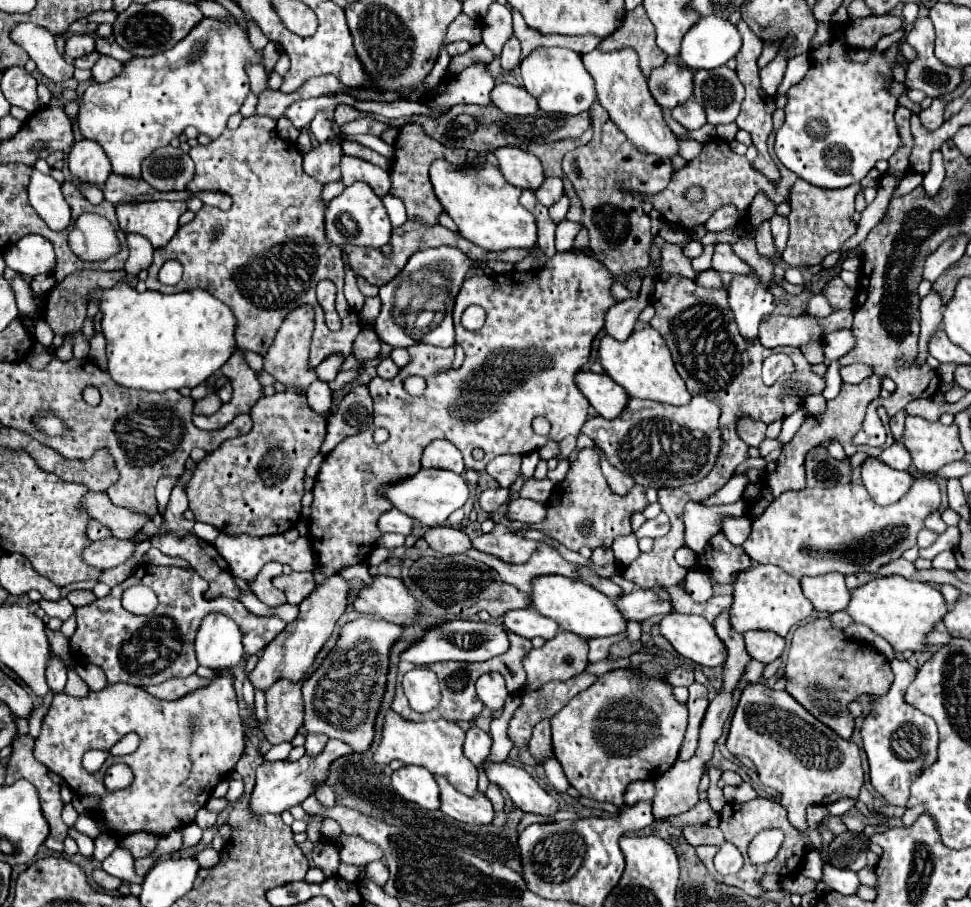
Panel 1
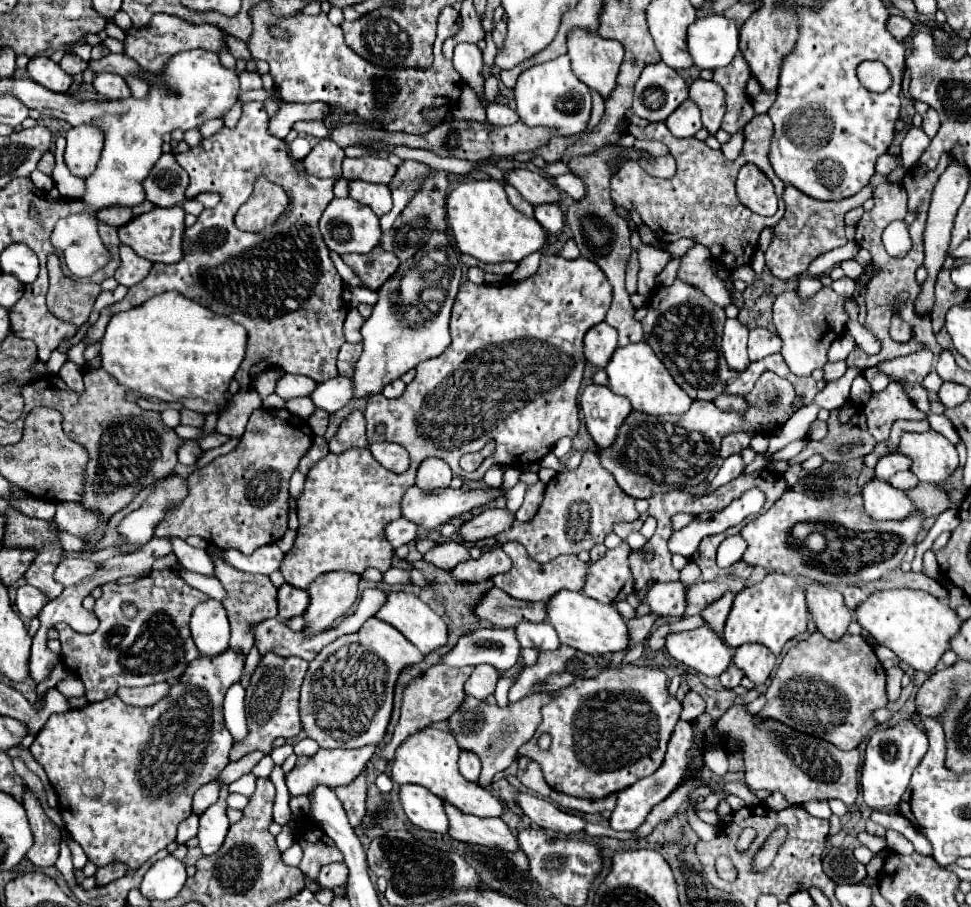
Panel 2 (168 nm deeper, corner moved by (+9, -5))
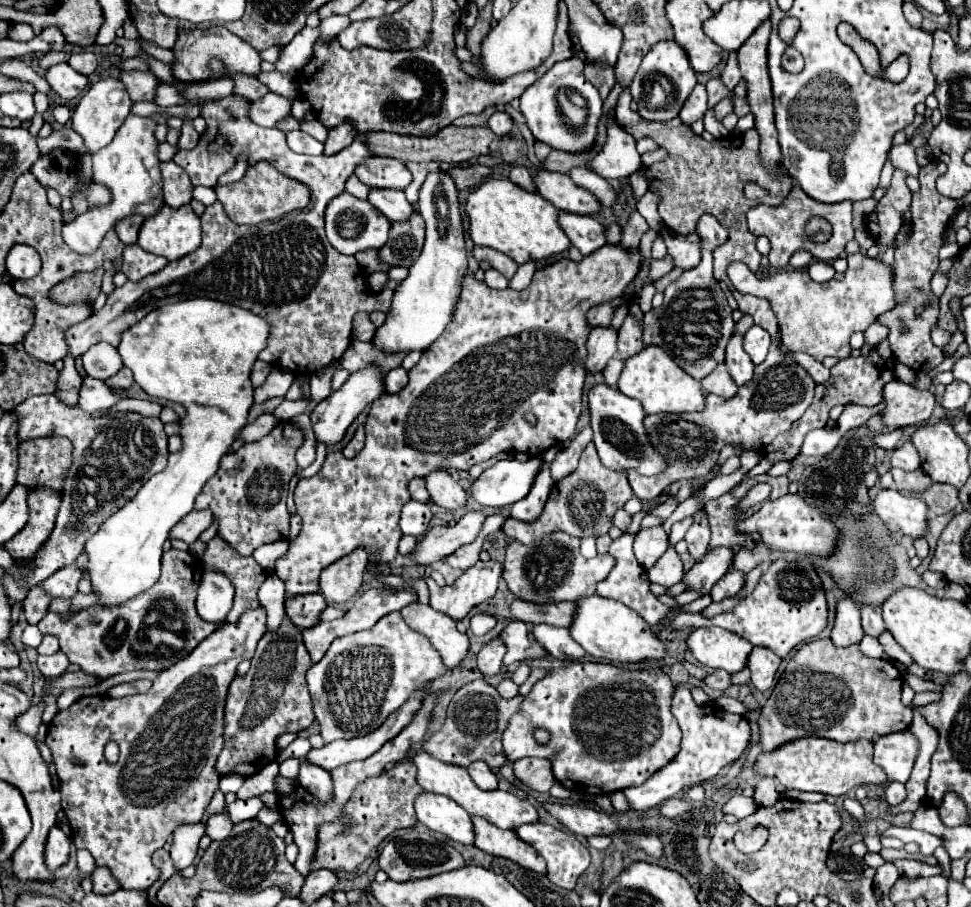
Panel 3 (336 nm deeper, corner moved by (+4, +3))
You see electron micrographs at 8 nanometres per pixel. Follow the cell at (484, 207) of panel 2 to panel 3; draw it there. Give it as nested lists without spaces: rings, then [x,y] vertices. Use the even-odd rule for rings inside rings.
[[[486,179],[480,187],[472,189],[466,201],[470,217],[470,237],[480,247],[490,247],[512,257],[516,263],[546,261],[548,257],[568,251],[570,239],[558,223],[558,209],[542,199],[540,193],[528,193],[510,179]]]

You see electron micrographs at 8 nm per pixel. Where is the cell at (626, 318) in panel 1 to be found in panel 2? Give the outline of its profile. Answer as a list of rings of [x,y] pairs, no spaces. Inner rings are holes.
[[[605,321],[597,323],[585,333],[585,355],[589,363],[605,367],[615,349],[617,349],[617,331],[609,323]]]

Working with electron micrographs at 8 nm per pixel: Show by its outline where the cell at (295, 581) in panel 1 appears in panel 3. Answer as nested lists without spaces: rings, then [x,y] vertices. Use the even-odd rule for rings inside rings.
[[[322,593],[298,595],[286,601],[286,615],[298,627],[304,627],[304,629],[314,627],[320,621],[320,615],[324,609],[326,609],[326,599],[322,597]]]

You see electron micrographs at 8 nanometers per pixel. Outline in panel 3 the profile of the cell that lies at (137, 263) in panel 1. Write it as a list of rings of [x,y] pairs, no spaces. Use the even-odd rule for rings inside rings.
[[[128,245],[124,247],[124,265],[122,265],[122,273],[130,279],[130,281],[140,281],[146,275],[152,275],[160,269],[164,269],[168,265],[168,259],[160,257],[160,255],[152,255],[148,251],[144,251],[138,245]]]

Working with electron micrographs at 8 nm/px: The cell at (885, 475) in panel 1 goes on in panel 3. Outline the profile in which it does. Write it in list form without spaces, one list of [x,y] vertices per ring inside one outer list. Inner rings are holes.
[[[880,489],[874,499],[874,511],[890,529],[900,529],[906,537],[920,539],[926,535],[928,507],[922,499],[906,497],[896,489]]]

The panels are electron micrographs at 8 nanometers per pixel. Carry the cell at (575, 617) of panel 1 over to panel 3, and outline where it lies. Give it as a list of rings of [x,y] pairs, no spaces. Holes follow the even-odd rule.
[[[600,595],[578,601],[570,635],[576,643],[582,645],[588,655],[610,663],[640,663],[644,659],[664,659],[668,653],[668,647],[656,637],[654,629],[640,615],[636,615],[636,611]]]

